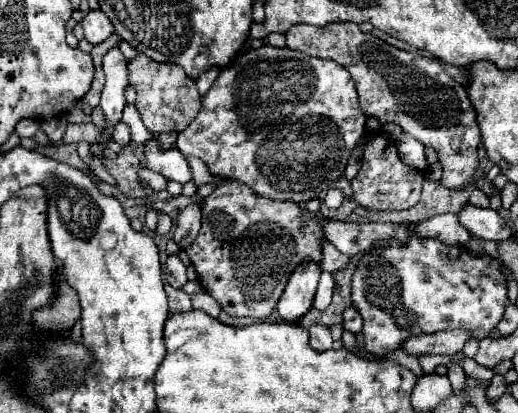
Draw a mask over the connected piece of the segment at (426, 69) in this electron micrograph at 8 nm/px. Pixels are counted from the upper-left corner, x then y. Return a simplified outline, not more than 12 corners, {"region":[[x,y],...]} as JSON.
{"region":[[354,23],[286,47],[342,65],[364,115],[438,151],[446,187],[478,167],[476,113],[438,59]]}

